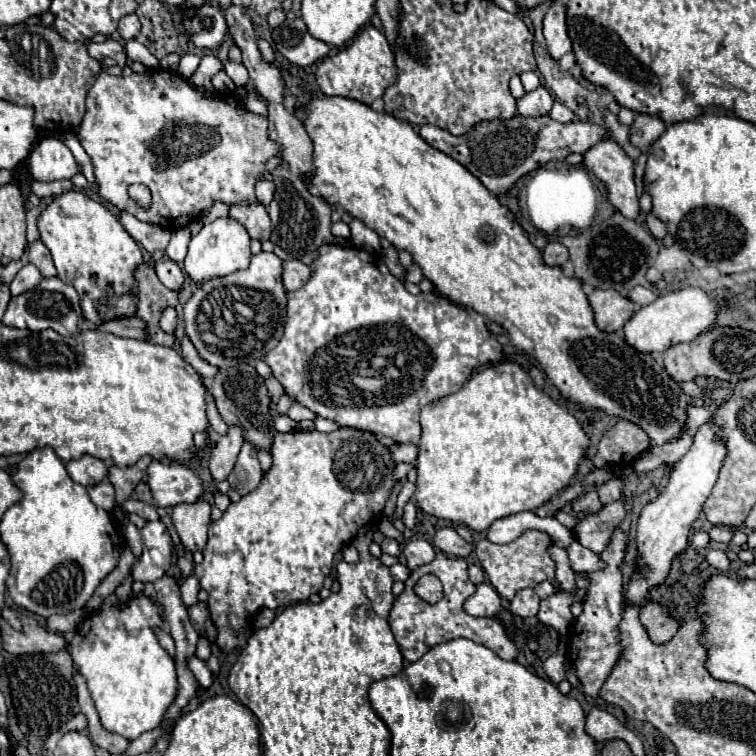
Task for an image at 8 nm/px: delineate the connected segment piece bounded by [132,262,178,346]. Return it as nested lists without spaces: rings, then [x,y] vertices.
[[[146,262],[138,264],[134,270],[132,294],[136,298],[136,318],[140,318],[148,324],[146,340],[152,344],[160,344],[160,346],[174,346],[176,338],[162,332],[158,326],[158,320],[166,306],[178,304],[178,294],[164,288],[164,284],[160,284],[154,268]]]

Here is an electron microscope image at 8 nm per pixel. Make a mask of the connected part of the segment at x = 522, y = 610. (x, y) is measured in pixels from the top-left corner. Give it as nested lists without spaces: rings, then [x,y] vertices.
[[[522,588],[520,592],[516,592],[516,596],[510,602],[508,610],[514,616],[530,618],[530,616],[536,616],[538,614],[538,604],[540,604],[540,596],[532,588]]]

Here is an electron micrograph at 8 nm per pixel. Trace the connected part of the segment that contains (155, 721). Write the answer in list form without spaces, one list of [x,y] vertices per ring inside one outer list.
[[[144,592],[134,594],[130,600],[122,602],[116,594],[110,594],[98,612],[84,618],[78,632],[72,636],[68,644],[68,652],[84,676],[88,690],[96,702],[96,710],[100,714],[100,722],[106,730],[124,736],[126,740],[134,740],[140,734],[154,730],[160,726],[160,720],[166,708],[172,704],[176,696],[176,672],[172,656],[160,646],[156,630],[162,628],[162,616],[158,610],[158,602]]]

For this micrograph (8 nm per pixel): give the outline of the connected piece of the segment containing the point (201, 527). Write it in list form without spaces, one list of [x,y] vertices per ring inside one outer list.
[[[198,500],[194,504],[178,504],[172,508],[174,528],[186,550],[196,552],[206,546],[206,530],[210,524],[210,504]]]

